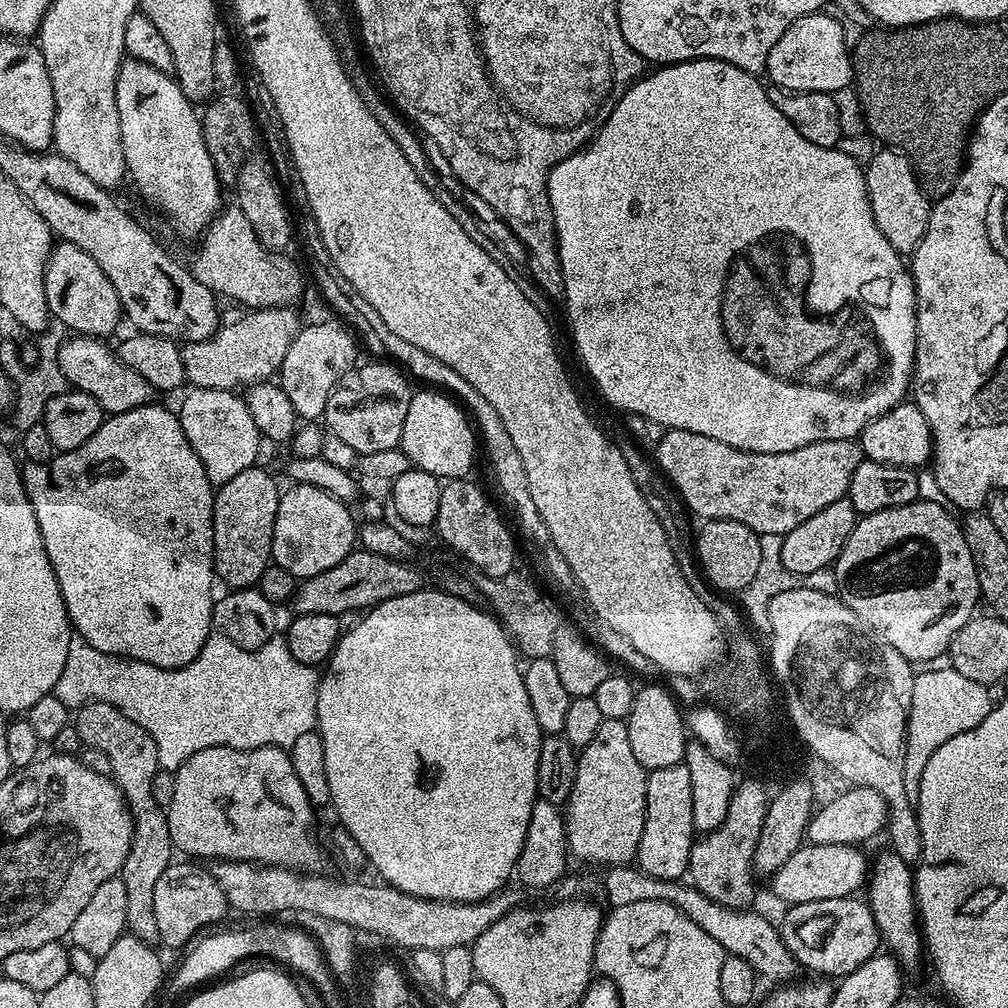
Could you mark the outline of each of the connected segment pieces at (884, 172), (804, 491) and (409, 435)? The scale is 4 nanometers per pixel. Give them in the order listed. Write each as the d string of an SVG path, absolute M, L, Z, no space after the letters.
M881 147L864 168L864 181L870 198L870 210L874 214L876 228L882 230L884 242L894 246L895 252L901 254L915 252L926 234L930 200L920 189L908 157L895 148Z
M670 428L663 435L654 460L683 500L685 509L693 517L700 516L701 521L737 520L761 537L783 538L794 526L802 526L806 518L830 506L830 502L845 499L854 470L858 470L866 458L856 440L819 440L785 452L743 452L741 448L726 446L714 438L706 438L706 434L694 434L690 430Z
M417 391L410 402L410 410L406 410L406 426L402 426L398 448L409 456L412 465L441 481L467 477L476 460L478 436L465 409L455 399L439 396L439 391L420 391L424 392Z

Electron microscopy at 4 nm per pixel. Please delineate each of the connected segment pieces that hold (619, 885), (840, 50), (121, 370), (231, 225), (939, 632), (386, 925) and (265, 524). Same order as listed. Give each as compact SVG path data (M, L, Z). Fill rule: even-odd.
M618 864L607 869L604 876L604 896L608 899L609 909L618 906L628 906L630 902L666 902L672 904L690 922L702 926L714 942L718 942L724 947L725 953L729 956L737 956L746 962L750 962L752 969L756 971L757 977L768 980L780 980L776 982L788 982L792 976L798 972L798 965L795 956L790 950L786 950L786 942L780 937L780 929L775 923L771 924L764 916L759 916L753 910L741 910L739 908L727 908L718 902L710 902L704 894L697 888L693 888L691 883L677 882L674 880L663 880L648 876L640 871L639 867L628 864Z
M815 14L798 18L774 42L774 50L770 50L766 76L777 88L785 88L788 92L826 92L840 94L844 87L854 80L850 44L844 41L844 28L832 16Z
M79 334L64 341L55 359L67 383L75 391L90 394L90 398L94 398L94 402L98 402L98 406L108 414L138 410L153 403L154 390L150 382L146 382L142 374L134 374L134 370L130 370L130 366L122 363L115 351L104 344L107 343L103 339Z
M238 206L225 207L204 229L200 253L190 263L190 270L202 282L221 297L229 296L248 310L258 308L287 309L304 292L306 276L292 260L287 260L279 251L267 248L254 234L254 226L242 214Z
M921 498L913 502L913 504L898 506L890 510L882 510L878 514L860 516L856 522L856 529L850 534L842 554L834 565L837 588L835 591L838 593L838 598L877 638L889 644L894 650L898 650L898 654L902 654L910 662L917 662L916 660L936 660L939 656L941 659L947 653L948 643L952 641L954 634L958 634L958 630L962 630L964 623L972 619L977 611L976 603L979 605L982 600L980 587L978 586L978 574L974 570L974 558L970 554L970 546L964 537L963 527L958 523L958 520L951 516L953 513L943 503L940 504L935 504L934 501L927 500L927 498Z
M217 860L210 868L218 890L227 898L229 905L240 912L292 912L295 908L304 914L321 916L334 922L342 922L353 930L369 931L380 935L389 945L397 944L403 950L434 950L445 952L451 948L467 948L498 918L502 918L517 907L518 900L509 890L501 890L495 896L485 900L476 900L473 904L453 904L451 900L419 900L396 888L389 888L383 882L376 884L347 884L344 880L331 880L321 874L305 874L294 868L276 868L272 864L251 864L237 860Z
M253 466L242 470L242 474L237 474L236 477L230 478L230 482L219 485L215 489L214 495L212 497L212 525L214 526L214 558L212 563L214 565L214 572L217 577L220 576L222 579L228 583L227 587L229 589L234 588L251 588L253 586L259 585L260 579L262 578L262 570L266 570L269 566L272 557L272 539L274 538L274 526L275 526L275 516L278 514L280 497L282 495L282 488L276 485L276 480L267 472L266 469L260 468L261 466Z

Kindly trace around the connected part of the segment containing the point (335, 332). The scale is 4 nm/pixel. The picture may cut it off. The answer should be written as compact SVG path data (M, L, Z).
M335 319L332 320L324 320L321 324L305 323L290 342L290 350L286 350L286 358L282 358L282 366L278 373L278 385L290 400L290 405L297 417L304 422L316 422L323 417L330 394L336 389L336 385L341 383L358 364L356 344L352 341L354 339L353 333L343 323L337 322Z

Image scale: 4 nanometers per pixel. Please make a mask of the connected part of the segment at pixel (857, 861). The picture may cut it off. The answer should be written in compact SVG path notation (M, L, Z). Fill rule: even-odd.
M805 843L771 876L772 892L788 906L859 893L856 891L865 887L870 875L870 860L864 857L864 850L854 844Z

